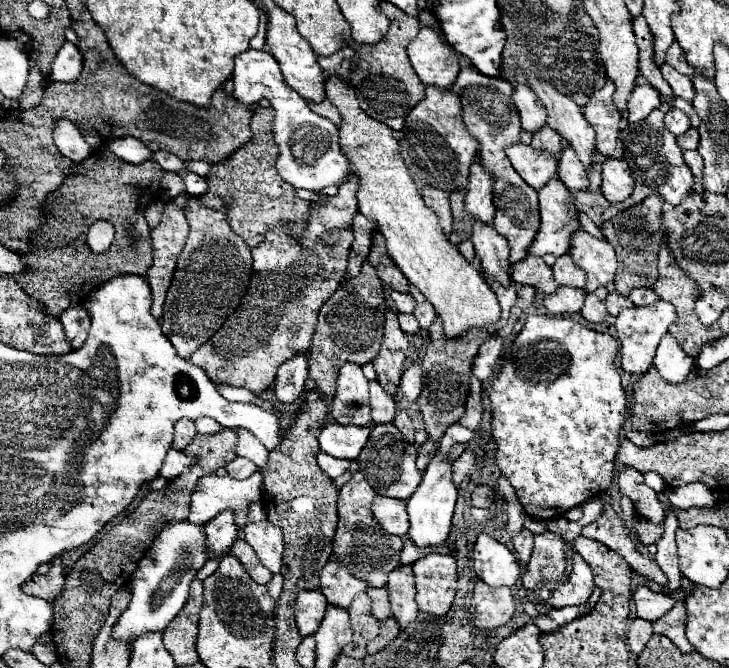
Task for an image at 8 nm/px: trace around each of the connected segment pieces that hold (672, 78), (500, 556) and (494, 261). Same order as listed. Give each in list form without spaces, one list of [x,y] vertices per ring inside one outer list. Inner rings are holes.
[[[662,64],[660,70],[662,70],[662,76],[666,78],[666,82],[672,86],[672,90],[674,90],[676,96],[680,96],[680,98],[684,98],[684,100],[692,100],[692,98],[694,98],[692,80],[690,80],[688,76],[676,72],[676,70],[674,70],[672,66],[668,66],[668,64]]]
[[[480,534],[474,544],[474,570],[488,586],[514,586],[520,580],[516,556],[498,540]]]
[[[474,220],[472,242],[482,272],[506,286],[510,282],[510,264],[508,264],[510,248],[504,236],[500,236],[492,224],[480,224],[480,220]]]

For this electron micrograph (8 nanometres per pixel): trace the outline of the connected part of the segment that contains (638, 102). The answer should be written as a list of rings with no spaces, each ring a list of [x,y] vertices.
[[[636,84],[628,98],[628,122],[640,122],[644,120],[654,108],[660,106],[660,94],[650,84]]]

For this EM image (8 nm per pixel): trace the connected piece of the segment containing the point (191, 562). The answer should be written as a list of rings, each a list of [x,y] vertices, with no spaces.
[[[188,520],[168,522],[150,544],[148,552],[140,560],[140,568],[130,576],[128,588],[132,600],[128,610],[120,616],[112,638],[132,644],[138,636],[146,632],[164,630],[170,620],[182,610],[188,600],[190,582],[196,578],[198,570],[208,562],[208,546],[204,542],[204,526],[192,524]]]

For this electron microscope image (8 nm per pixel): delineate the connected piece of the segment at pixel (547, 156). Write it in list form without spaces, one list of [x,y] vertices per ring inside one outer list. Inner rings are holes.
[[[512,144],[506,148],[506,156],[512,162],[514,170],[530,184],[534,190],[540,190],[556,174],[556,158],[546,150],[536,150],[526,144]]]

